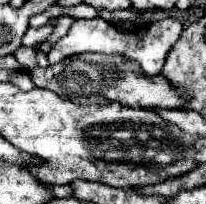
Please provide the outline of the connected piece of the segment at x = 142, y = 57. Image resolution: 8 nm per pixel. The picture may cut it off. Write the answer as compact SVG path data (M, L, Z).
M96 18L96 20L76 20L70 28L70 32L60 38L52 50L48 52L48 62L50 66L58 64L60 60L74 56L74 54L82 54L82 52L100 52L100 54L122 54L134 62L140 64L140 68L144 70L144 74L148 76L156 76L162 72L164 60L168 50L172 48L172 44L178 40L182 32L182 22L178 18L166 18L148 26L140 26L136 30L120 30L118 26Z

